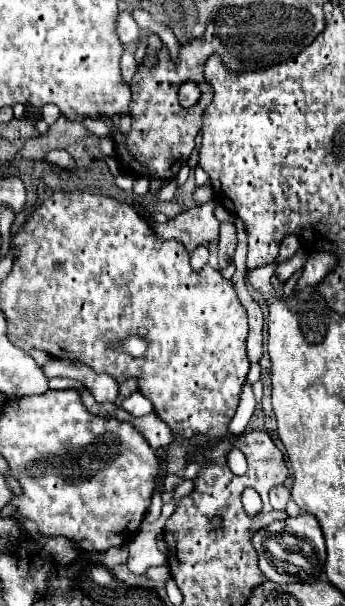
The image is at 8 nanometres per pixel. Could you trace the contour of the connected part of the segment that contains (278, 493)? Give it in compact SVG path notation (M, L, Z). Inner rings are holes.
M274 486L270 490L270 504L276 508L276 510L284 510L286 504L290 500L290 490L286 490L284 486Z

